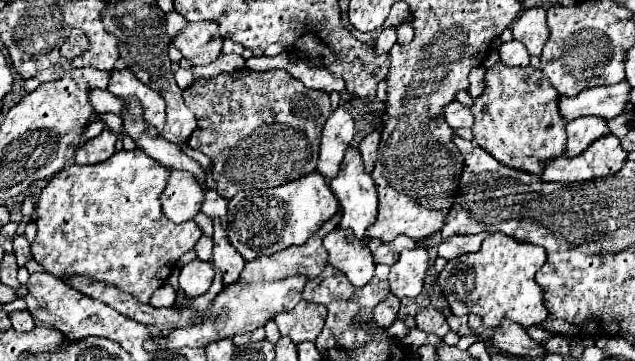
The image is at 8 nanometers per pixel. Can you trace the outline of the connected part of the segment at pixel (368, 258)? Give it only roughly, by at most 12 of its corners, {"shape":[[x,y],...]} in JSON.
{"shape":[[354,232],[324,236],[328,262],[356,288],[374,276],[372,254]]}

